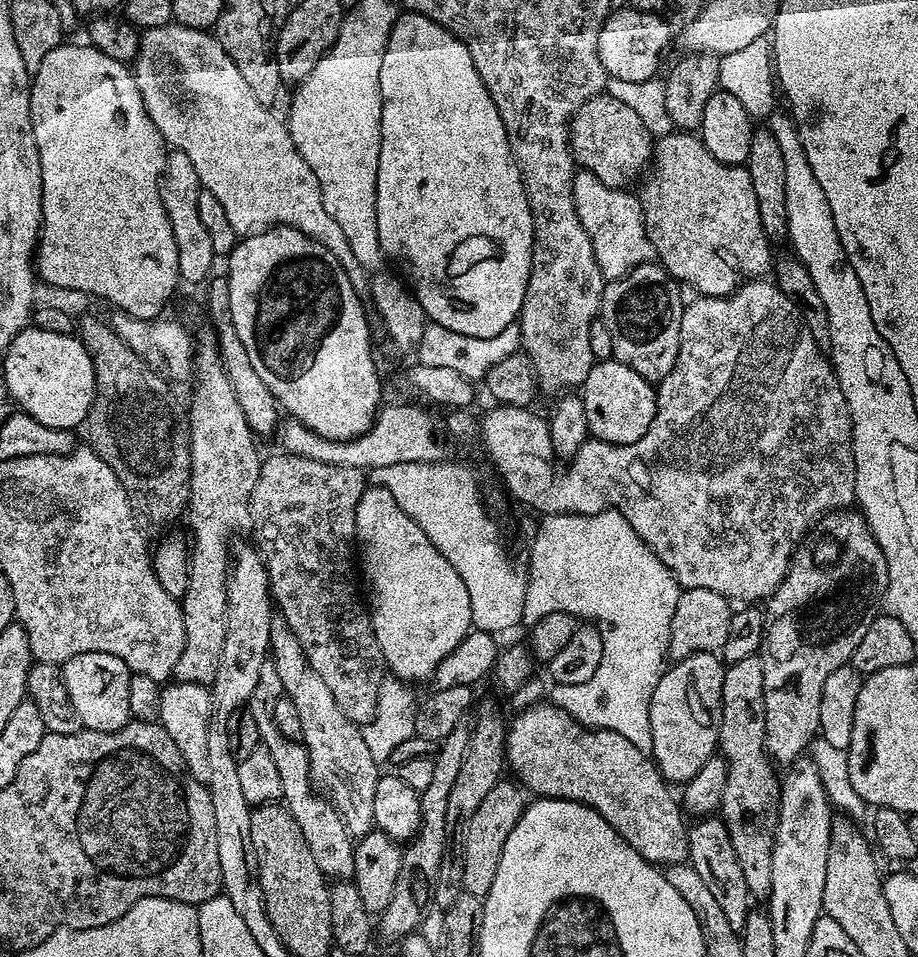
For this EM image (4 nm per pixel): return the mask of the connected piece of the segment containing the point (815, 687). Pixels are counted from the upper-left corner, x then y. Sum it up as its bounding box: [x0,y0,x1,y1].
[759,507,888,765]

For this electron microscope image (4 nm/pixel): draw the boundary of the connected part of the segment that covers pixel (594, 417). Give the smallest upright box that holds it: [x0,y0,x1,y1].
[582,359,656,444]

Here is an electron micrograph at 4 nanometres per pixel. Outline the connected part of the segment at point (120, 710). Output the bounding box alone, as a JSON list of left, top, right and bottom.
[62,654,134,732]

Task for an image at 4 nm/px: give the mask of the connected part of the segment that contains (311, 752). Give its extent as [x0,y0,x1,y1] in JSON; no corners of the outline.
[269,615,381,838]

